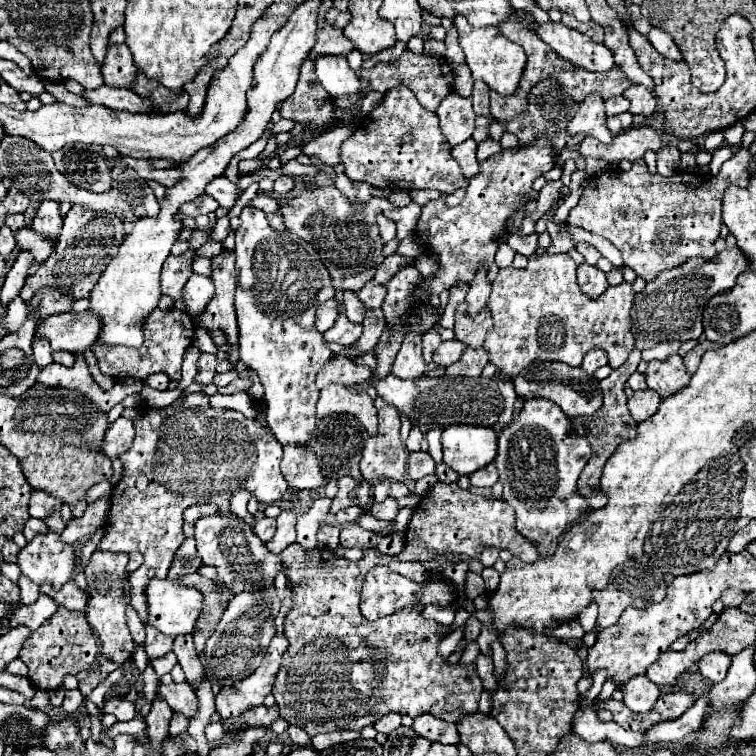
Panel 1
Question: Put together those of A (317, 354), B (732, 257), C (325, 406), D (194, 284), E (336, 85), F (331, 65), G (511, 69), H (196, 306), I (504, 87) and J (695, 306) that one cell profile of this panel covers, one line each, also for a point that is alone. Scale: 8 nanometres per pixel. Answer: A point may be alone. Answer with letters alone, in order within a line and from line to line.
A
B J
C
D H
E F
G I

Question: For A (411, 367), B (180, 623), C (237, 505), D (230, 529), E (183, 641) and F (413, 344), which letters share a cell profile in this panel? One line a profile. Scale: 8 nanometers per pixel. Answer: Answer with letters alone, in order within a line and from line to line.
A F
B
C
D
E

